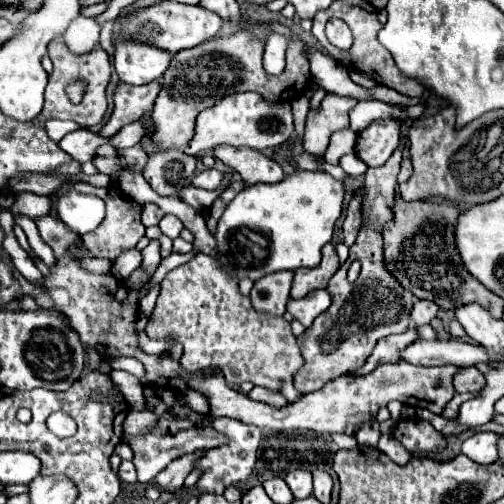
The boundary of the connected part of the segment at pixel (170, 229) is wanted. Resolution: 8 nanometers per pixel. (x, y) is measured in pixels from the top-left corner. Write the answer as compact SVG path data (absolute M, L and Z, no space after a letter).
M168 214L164 220L160 220L158 226L160 226L160 230L162 230L166 236L170 236L172 240L178 238L180 232L182 232L182 228L184 228L184 224L182 224L176 216L170 216L170 214Z

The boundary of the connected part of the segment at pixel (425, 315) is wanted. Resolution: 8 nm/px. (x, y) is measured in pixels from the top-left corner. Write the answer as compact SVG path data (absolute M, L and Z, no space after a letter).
M416 300L410 312L410 318L414 324L430 324L430 320L438 314L438 306L428 300Z

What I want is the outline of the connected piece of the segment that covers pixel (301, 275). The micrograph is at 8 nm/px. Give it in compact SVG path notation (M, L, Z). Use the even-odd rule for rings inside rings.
M332 244L324 246L322 250L322 262L314 268L304 268L304 270L296 270L294 274L294 284L292 284L292 298L304 298L308 292L318 290L318 288L326 288L328 280L334 276L334 272L338 270L338 256Z

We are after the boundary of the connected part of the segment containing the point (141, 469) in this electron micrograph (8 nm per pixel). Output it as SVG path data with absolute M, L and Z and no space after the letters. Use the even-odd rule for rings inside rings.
M196 428L196 430L186 430L186 432L178 432L176 436L170 434L170 436L152 436L152 434L146 434L146 436L136 436L136 438L130 438L126 436L126 440L130 442L132 450L134 452L134 458L132 460L136 473L138 474L138 482L140 484L148 484L150 480L154 480L154 476L166 468L166 464L170 464L174 458L186 454L186 452L196 452L196 450L210 450L210 448L218 448L226 442L226 438L208 428L208 430L202 430L202 428Z

